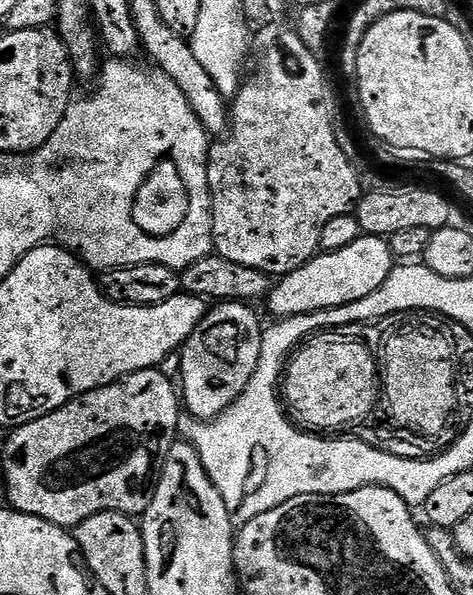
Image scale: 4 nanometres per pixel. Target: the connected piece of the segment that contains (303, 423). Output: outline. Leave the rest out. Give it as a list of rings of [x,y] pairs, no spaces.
[[[309,342],[304,352],[300,355],[300,360],[297,363],[289,362],[284,369],[284,384],[282,385],[282,413],[284,419],[294,429],[303,431],[305,433],[319,433],[321,436],[328,437],[333,433],[344,433],[347,427],[352,427],[355,423],[363,424],[375,412],[380,398],[380,373],[376,356],[364,343],[312,343]]]

